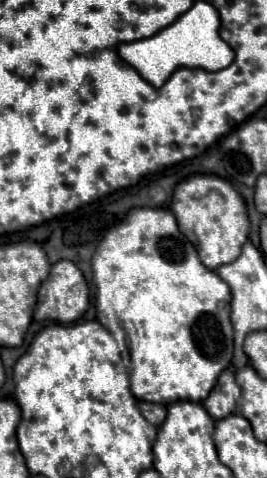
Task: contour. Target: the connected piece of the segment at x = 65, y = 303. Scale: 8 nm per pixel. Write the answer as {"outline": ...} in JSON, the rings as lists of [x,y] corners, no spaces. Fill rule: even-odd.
{"outline":[[[59,260],[51,266],[49,278],[41,284],[35,308],[35,320],[55,320],[61,324],[77,322],[89,308],[89,286],[83,272],[71,260]]]}

